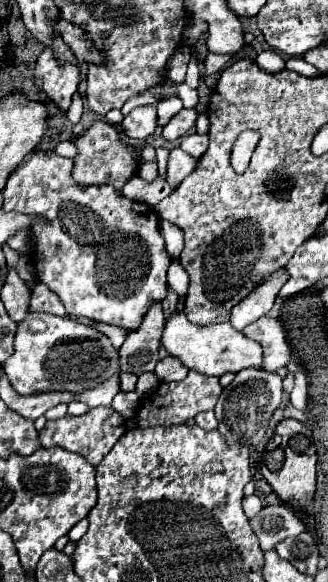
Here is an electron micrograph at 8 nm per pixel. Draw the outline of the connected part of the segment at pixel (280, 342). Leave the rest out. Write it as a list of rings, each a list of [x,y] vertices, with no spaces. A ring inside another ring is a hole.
[[[264,315],[262,319],[246,325],[242,333],[262,345],[266,371],[276,371],[288,363],[286,359],[290,357],[290,349],[288,349],[286,335],[284,335],[278,319]]]

